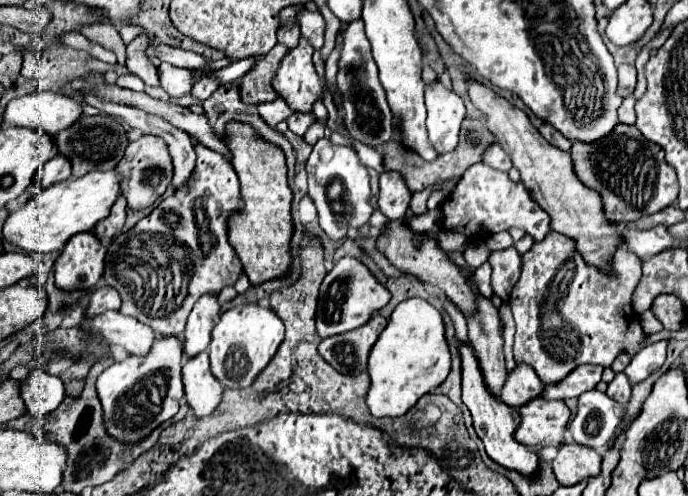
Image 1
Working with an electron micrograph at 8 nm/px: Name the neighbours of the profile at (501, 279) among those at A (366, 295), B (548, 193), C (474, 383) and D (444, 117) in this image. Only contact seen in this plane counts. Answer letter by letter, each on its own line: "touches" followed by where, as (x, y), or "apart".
A: apart
B: apart
C: apart
D: apart

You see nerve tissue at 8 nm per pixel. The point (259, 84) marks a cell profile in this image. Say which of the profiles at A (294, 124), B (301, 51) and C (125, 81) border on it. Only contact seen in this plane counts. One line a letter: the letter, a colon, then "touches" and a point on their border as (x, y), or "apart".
A: apart
B: touches (276, 72)
C: apart

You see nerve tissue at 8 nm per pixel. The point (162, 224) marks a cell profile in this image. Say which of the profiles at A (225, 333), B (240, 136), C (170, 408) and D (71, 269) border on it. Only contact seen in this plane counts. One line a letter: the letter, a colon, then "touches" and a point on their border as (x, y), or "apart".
A: apart
B: touches (233, 212)
C: touches (169, 335)
D: touches (104, 261)

